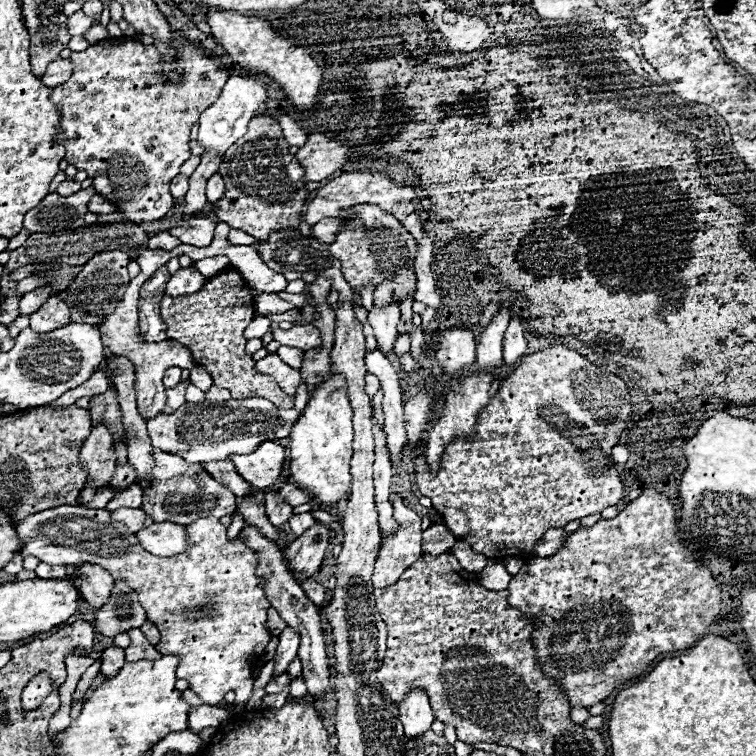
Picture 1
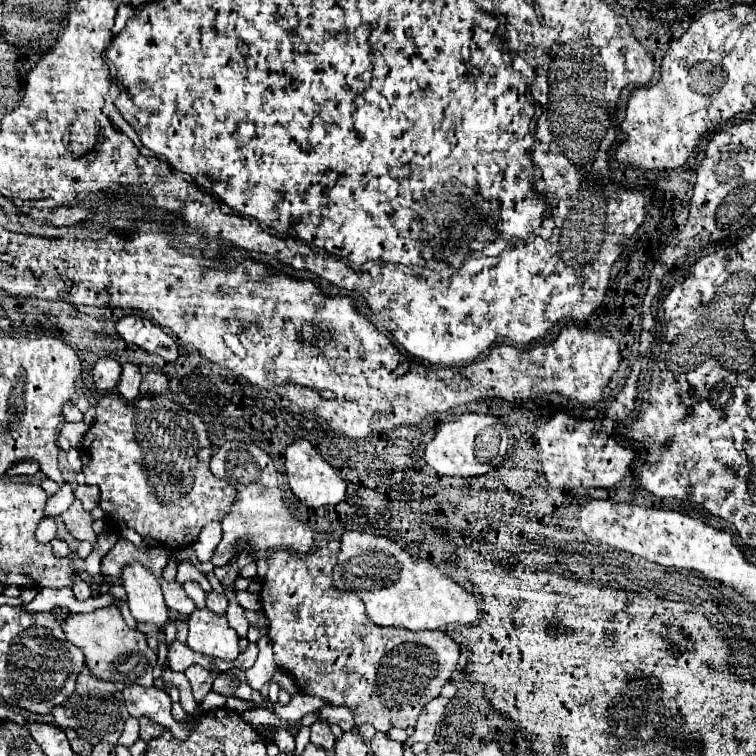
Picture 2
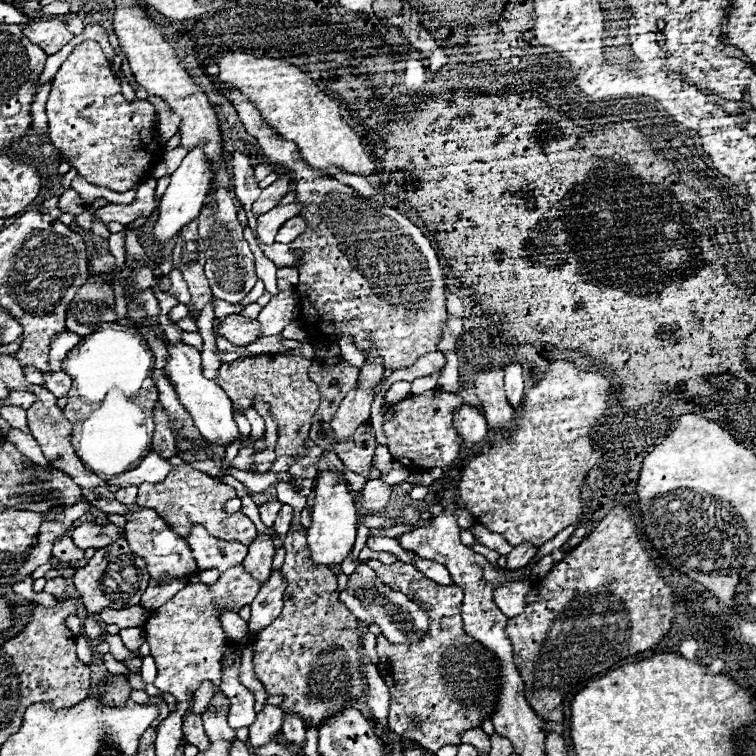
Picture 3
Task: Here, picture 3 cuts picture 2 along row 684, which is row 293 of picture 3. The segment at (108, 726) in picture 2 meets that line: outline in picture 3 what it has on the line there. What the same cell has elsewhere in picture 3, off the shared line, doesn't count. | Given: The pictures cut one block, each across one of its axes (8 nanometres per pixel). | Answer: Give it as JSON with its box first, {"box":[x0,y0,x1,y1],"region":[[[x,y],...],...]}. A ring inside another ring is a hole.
{"box":[66,274,116,336],"region":[[[90,274],[88,282],[78,288],[74,300],[70,302],[66,312],[66,330],[88,336],[100,330],[102,324],[116,320],[112,286],[106,280]]]}

